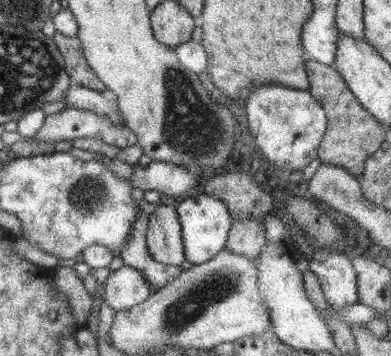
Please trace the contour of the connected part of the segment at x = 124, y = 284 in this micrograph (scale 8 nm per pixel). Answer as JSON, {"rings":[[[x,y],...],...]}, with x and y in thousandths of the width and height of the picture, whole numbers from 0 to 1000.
{"rings":[[[317,744],[279,764],[253,809],[263,815],[261,846],[292,876],[363,851],[389,820],[363,770]]]}

